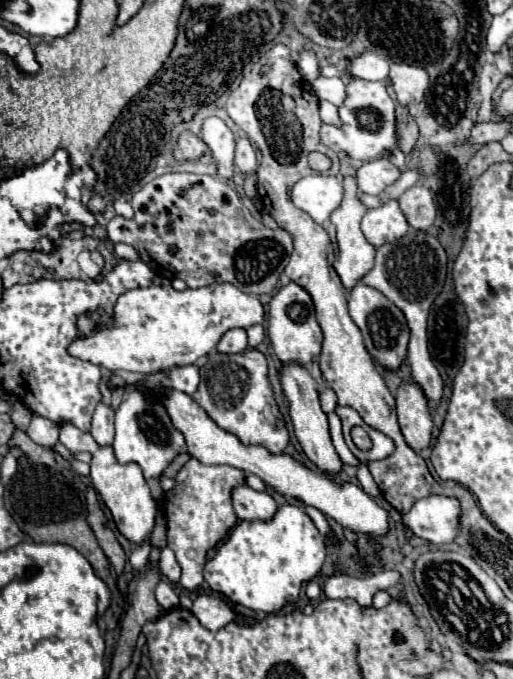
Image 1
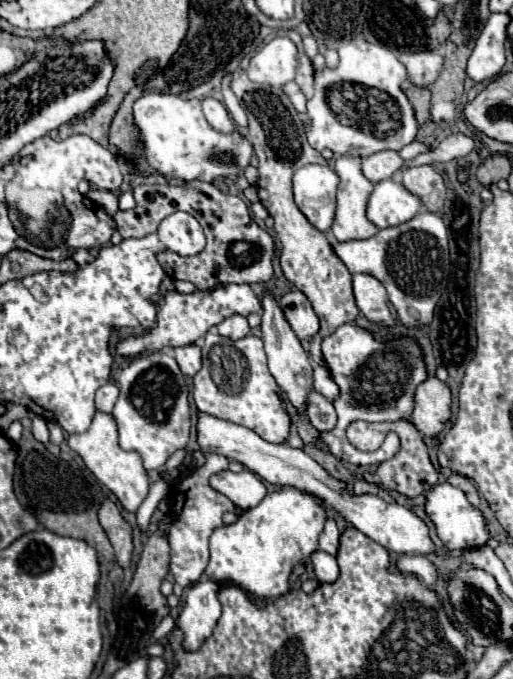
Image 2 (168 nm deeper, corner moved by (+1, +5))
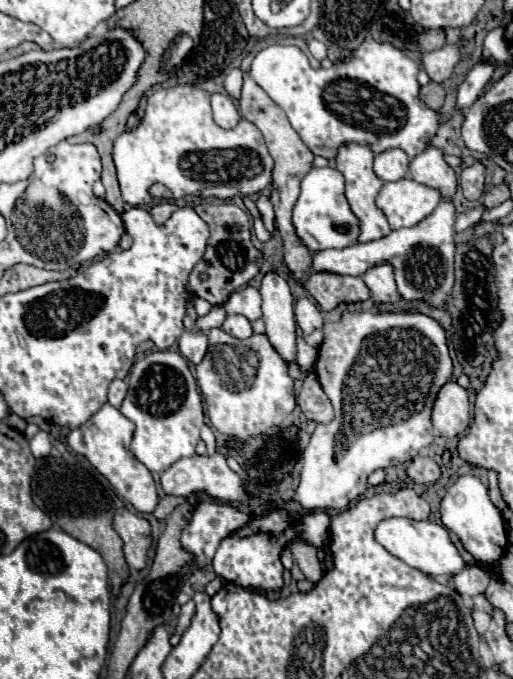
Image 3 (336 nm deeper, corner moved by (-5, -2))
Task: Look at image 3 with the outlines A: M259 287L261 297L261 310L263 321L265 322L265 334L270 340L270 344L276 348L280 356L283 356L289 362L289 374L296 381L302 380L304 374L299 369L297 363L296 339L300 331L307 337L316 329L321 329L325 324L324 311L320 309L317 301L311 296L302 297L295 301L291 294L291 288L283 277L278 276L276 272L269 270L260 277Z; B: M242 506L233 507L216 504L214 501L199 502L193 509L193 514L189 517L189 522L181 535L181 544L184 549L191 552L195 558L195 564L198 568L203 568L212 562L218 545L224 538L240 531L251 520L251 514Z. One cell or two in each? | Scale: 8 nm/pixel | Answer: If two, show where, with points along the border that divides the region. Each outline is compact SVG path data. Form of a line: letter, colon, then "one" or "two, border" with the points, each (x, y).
A: two, border (295, 301), (292, 308), (296, 326), (299, 330)
B: one

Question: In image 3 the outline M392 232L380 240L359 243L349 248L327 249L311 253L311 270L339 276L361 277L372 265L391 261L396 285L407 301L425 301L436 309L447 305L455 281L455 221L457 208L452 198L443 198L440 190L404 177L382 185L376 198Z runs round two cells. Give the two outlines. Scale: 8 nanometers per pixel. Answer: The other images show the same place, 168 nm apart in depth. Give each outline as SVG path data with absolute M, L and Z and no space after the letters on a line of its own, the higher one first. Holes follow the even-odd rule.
M404 177L382 185L376 204L384 212L390 229L397 230L422 222L436 210L441 200L439 189Z
M443 198L440 205L416 226L392 230L388 236L372 242L359 243L349 248L327 249L311 253L311 270L339 276L361 277L372 265L391 261L396 285L407 301L425 301L436 309L447 305L455 281L455 221L457 208L452 198Z

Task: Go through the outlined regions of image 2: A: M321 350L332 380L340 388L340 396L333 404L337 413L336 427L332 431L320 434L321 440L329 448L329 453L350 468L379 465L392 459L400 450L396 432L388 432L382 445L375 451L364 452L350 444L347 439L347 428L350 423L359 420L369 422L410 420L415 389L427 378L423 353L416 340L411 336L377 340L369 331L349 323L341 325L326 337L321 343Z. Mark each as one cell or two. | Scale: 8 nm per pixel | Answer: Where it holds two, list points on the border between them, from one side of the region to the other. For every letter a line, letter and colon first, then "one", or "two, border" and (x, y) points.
A: one

